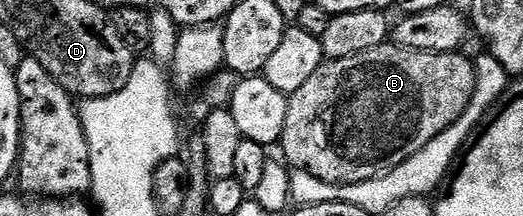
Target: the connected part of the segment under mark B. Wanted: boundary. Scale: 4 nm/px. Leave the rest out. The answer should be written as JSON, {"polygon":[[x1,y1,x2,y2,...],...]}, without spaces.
{"polygon":[[383,44,368,48,368,52,356,52,356,56,323,61,311,78,289,95,288,120,284,120,280,139,281,157,294,170,303,170,316,176,316,180,337,186,360,184,395,170,469,111,466,109,474,98,478,74,464,55,462,52,429,54]]}

